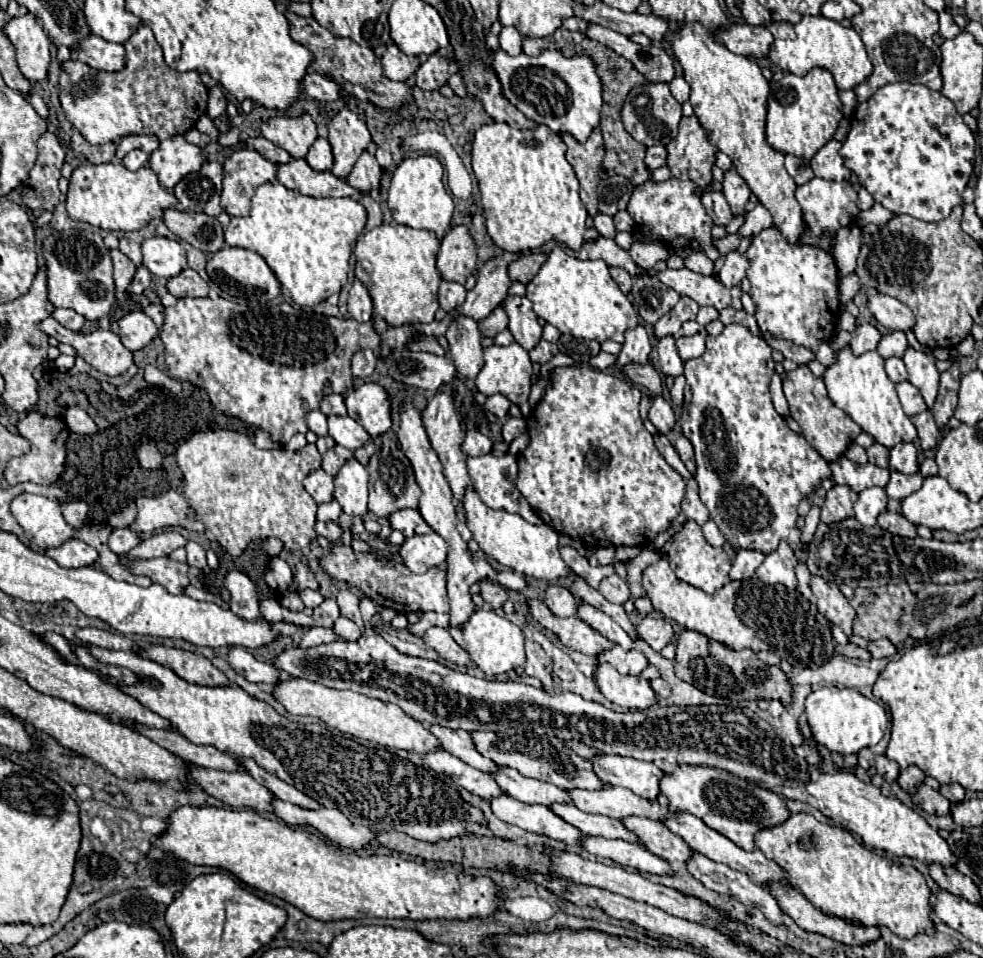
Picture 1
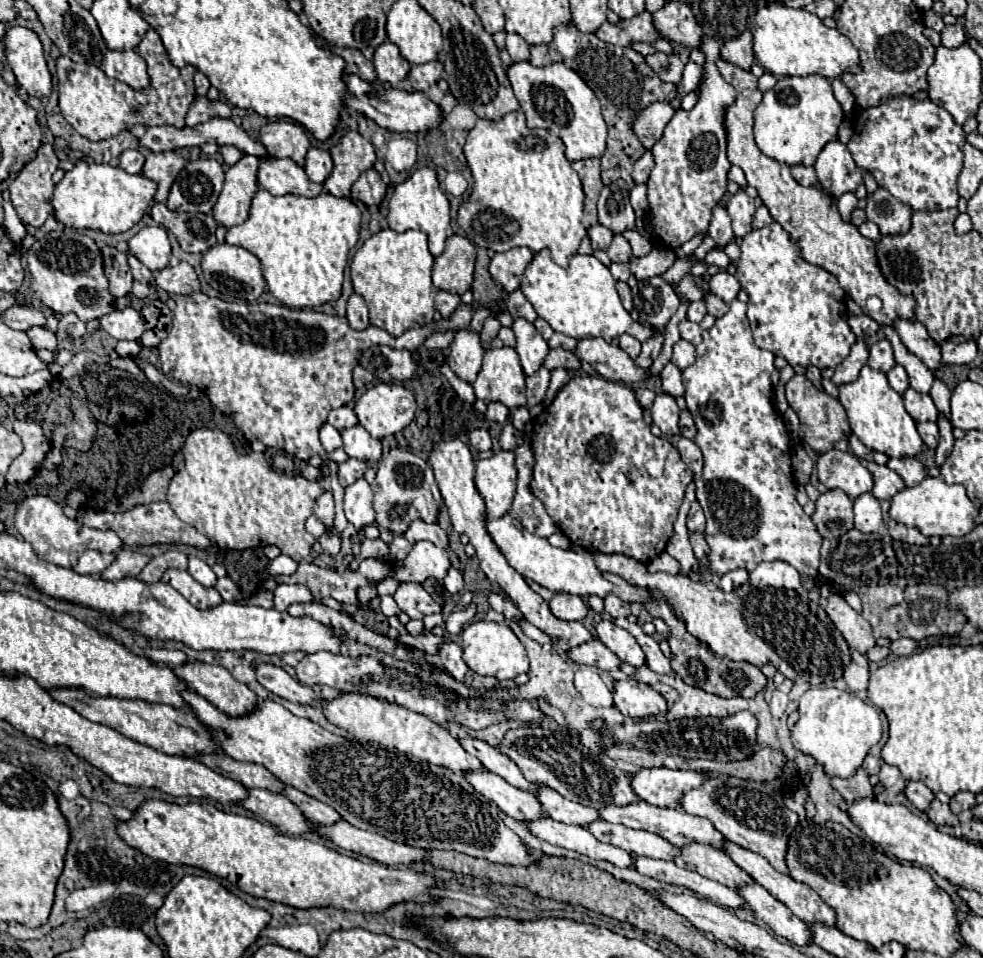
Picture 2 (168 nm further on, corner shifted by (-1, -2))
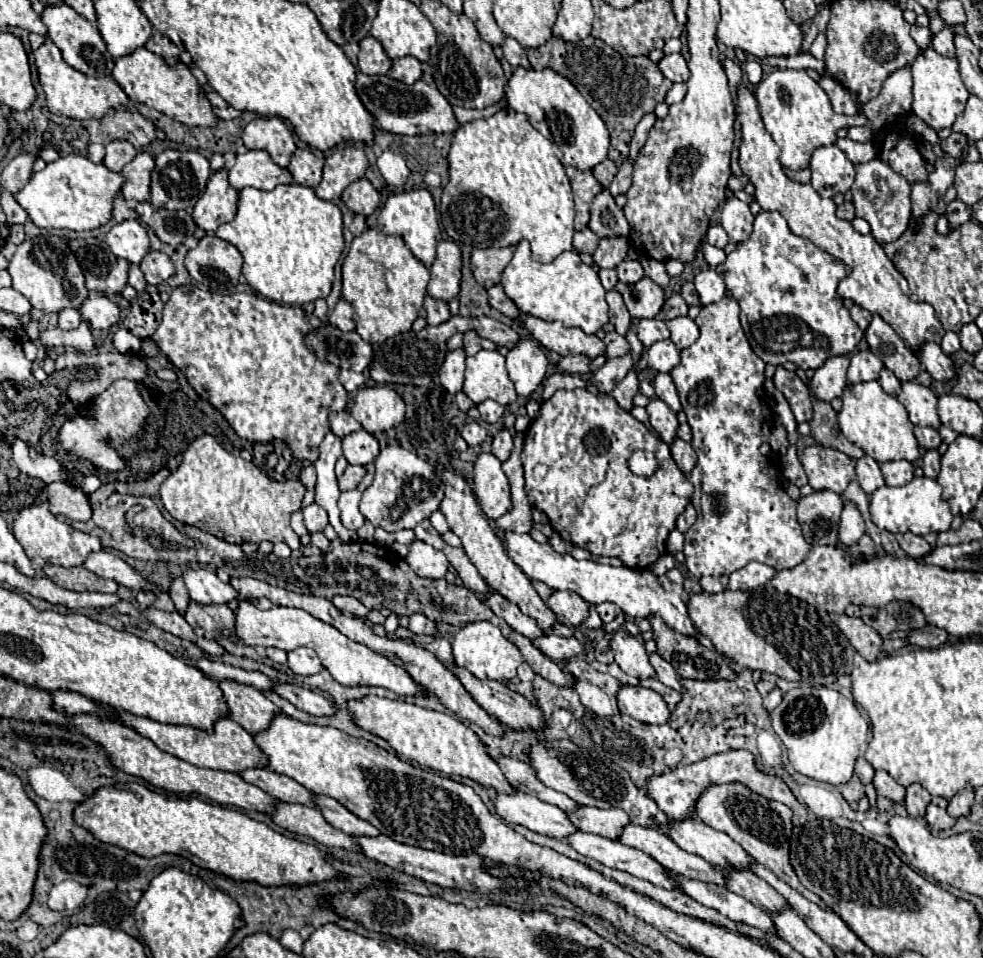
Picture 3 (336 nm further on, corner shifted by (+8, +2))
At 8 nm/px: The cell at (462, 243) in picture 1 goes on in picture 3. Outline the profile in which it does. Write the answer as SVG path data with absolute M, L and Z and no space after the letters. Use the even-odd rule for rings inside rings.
M439 241L437 259L431 265L431 281L427 295L441 301L451 301L459 295L461 251L453 241Z

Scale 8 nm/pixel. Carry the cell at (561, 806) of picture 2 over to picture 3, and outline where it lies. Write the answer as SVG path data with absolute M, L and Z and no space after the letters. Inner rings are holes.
M579 807L577 811L569 813L571 821L587 833L595 833L607 839L617 841L623 827L629 825L629 815L621 809L597 809L597 807Z

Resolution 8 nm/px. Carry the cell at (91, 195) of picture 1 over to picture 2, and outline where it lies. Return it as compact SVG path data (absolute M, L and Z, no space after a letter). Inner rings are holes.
M78 161L72 171L54 189L54 217L74 229L100 229L104 233L122 233L132 229L154 205L158 185L142 173L130 175L120 167Z

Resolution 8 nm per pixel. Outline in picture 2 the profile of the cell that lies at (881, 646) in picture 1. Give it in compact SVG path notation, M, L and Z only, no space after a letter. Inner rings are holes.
M896 639L890 643L890 655L910 655L918 647L916 641L912 639Z

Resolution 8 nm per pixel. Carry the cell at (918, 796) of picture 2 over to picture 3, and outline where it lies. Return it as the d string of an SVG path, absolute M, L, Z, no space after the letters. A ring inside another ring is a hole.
M919 785L907 787L905 807L907 807L907 813L909 813L911 817L923 817L929 803L931 803L931 795L929 795L923 787L919 787Z

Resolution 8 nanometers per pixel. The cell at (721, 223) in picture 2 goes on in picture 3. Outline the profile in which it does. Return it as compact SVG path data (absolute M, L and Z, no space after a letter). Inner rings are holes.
M711 225L705 239L707 239L709 245L715 245L715 247L725 247L729 243L727 233L725 233L725 229L721 225Z

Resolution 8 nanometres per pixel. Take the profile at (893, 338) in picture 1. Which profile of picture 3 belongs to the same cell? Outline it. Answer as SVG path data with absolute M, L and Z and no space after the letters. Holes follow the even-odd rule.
M857 351L849 361L847 385L879 379L881 369L883 369L883 361L879 357L875 357L871 351Z

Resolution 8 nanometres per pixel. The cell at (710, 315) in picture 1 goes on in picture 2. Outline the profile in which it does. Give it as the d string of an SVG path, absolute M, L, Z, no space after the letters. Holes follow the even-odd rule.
M696 301L696 303L690 303L688 307L688 321L694 321L694 323L700 323L704 317L706 317L706 303L704 301Z

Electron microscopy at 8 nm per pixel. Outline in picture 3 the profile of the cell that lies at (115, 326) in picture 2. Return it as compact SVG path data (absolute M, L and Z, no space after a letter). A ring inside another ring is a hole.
M89 295L79 307L79 313L93 329L111 329L119 323L119 307L105 295Z

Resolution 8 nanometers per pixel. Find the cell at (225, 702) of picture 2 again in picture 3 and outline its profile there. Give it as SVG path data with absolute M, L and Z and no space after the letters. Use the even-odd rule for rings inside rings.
M221 681L219 685L229 705L229 717L251 735L265 731L269 723L281 715L281 709L253 687L235 681Z

